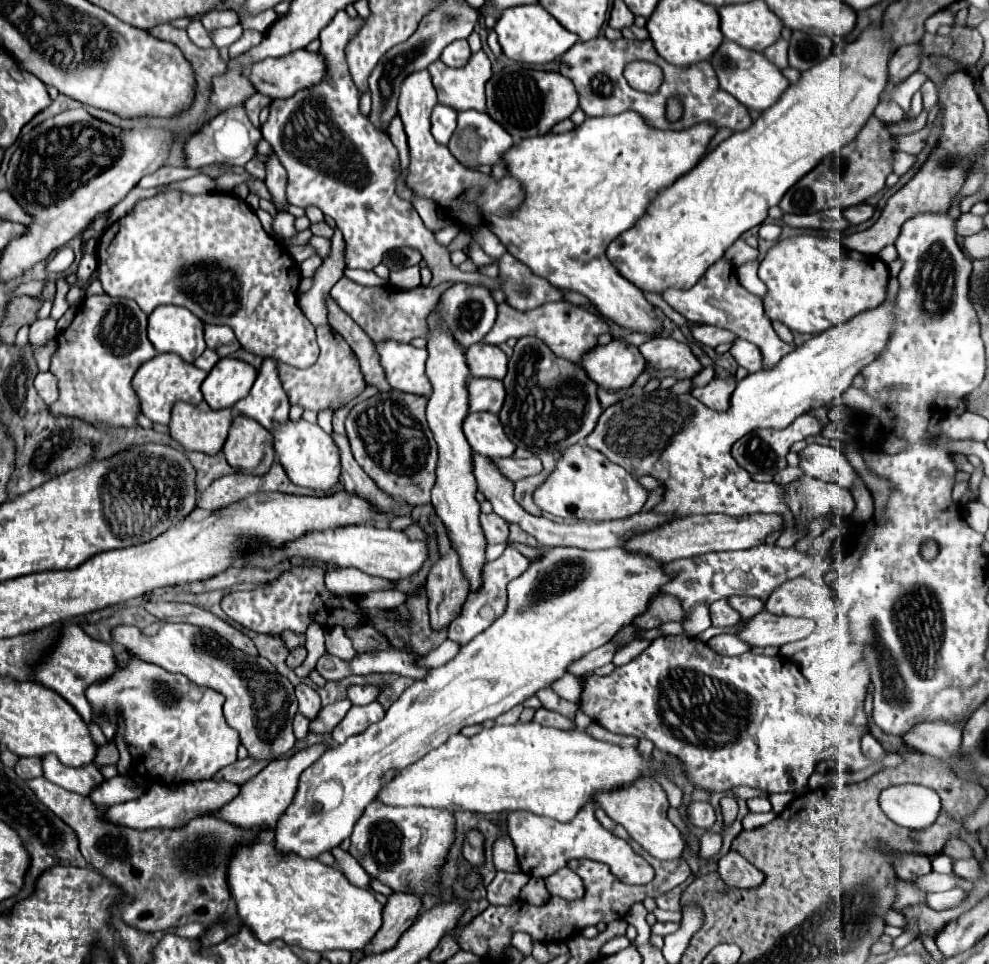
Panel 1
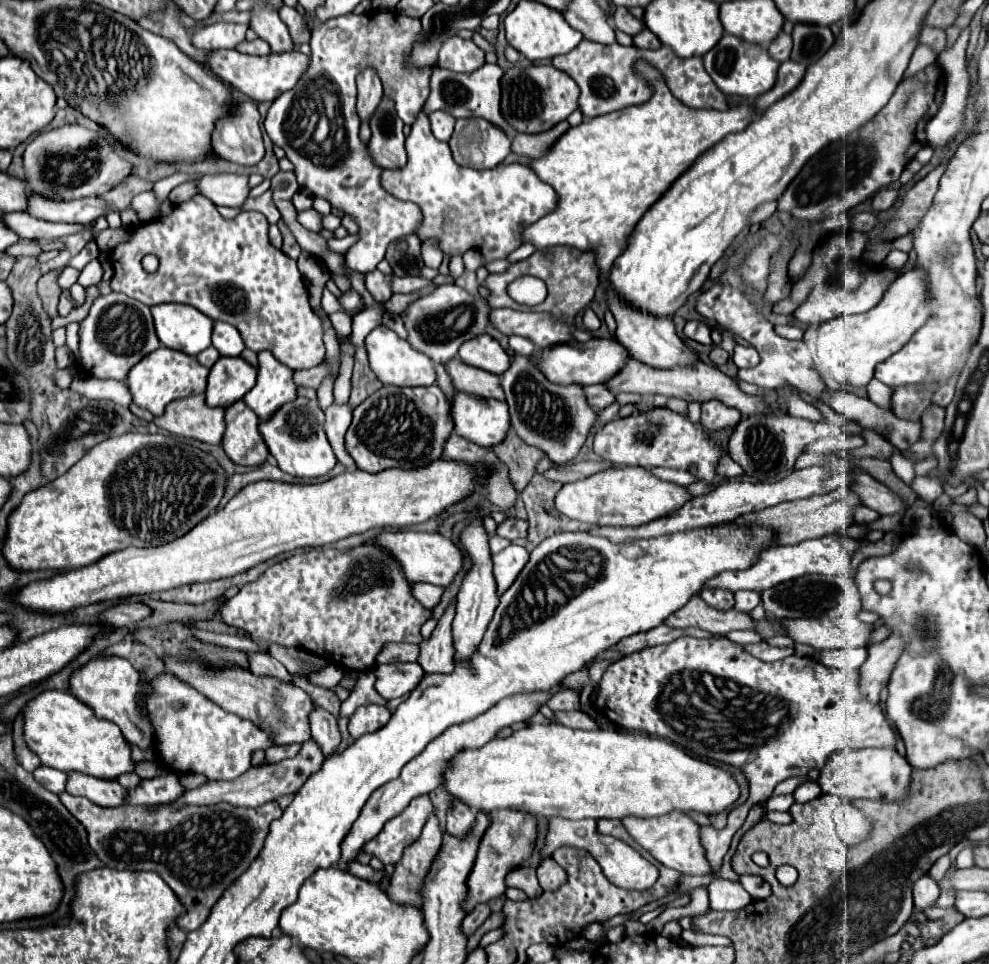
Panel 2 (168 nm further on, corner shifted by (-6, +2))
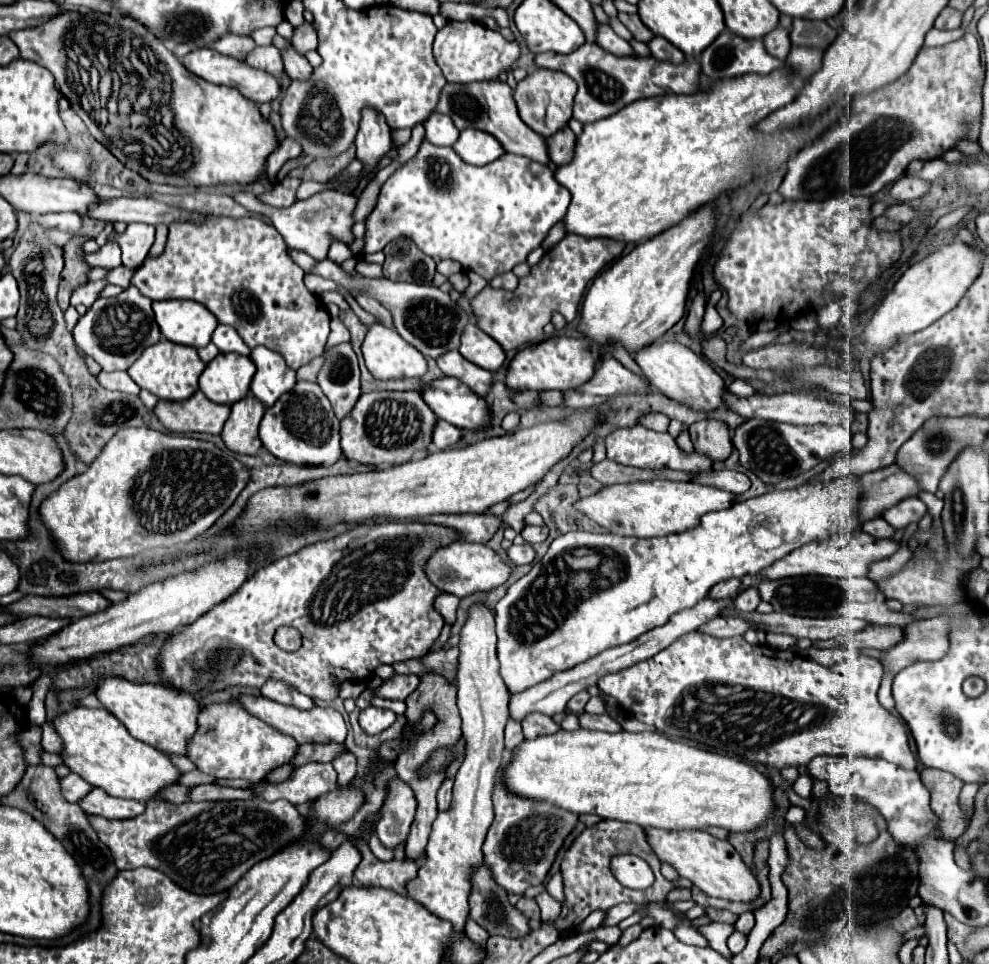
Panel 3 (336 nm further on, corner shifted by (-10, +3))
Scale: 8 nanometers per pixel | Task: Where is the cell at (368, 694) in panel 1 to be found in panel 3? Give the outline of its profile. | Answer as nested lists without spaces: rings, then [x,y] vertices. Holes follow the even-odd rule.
[[[396,674],[392,680],[386,680],[378,688],[378,696],[382,698],[392,698],[392,700],[406,700],[420,684],[418,676],[402,676]]]

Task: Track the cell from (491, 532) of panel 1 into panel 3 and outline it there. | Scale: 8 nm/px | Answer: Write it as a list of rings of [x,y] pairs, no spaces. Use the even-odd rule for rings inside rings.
[[[526,526],[522,530],[522,538],[530,544],[536,544],[536,542],[544,542],[548,538],[548,528],[546,526]]]

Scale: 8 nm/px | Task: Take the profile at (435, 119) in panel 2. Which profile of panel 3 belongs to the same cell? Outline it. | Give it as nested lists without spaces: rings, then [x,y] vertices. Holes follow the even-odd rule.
[[[434,112],[430,118],[426,118],[422,122],[426,134],[424,140],[436,144],[436,146],[452,146],[458,140],[458,128],[454,126],[454,122],[450,120],[450,116],[446,114],[438,114]]]

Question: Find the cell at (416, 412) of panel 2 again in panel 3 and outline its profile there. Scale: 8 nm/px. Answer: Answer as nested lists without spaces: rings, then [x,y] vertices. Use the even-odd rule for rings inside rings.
[[[368,392],[362,394],[352,412],[342,420],[340,446],[348,460],[366,466],[404,464],[424,456],[436,424],[434,412],[424,404],[420,392]]]

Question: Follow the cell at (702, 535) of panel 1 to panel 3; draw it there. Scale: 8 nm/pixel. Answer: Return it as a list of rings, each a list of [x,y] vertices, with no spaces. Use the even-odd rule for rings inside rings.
[[[896,464],[868,472],[868,476],[860,478],[860,484],[864,488],[860,506],[862,522],[882,516],[884,510],[896,506],[900,500],[918,496],[922,492],[920,484],[916,484],[916,480],[912,480],[912,476],[908,476],[902,468],[896,468]]]

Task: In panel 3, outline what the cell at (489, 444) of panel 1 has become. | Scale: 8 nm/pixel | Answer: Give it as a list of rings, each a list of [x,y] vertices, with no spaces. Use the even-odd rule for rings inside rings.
[[[442,376],[426,382],[420,394],[440,420],[460,430],[482,430],[492,420],[486,402],[456,378]]]

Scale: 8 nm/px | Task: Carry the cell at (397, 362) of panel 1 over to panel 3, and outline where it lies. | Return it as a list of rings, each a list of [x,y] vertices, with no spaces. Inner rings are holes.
[[[372,324],[362,344],[366,368],[374,378],[422,378],[426,358],[398,336],[394,328]]]

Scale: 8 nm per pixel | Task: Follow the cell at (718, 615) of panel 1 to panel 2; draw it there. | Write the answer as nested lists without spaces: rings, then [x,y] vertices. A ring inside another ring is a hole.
[[[704,589],[700,593],[700,597],[714,609],[720,611],[728,611],[734,607],[734,593],[732,591],[724,591],[724,589]]]

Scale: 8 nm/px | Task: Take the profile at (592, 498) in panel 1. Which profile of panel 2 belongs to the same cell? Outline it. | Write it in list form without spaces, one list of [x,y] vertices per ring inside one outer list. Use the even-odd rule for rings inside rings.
[[[612,467],[604,469],[602,473],[594,473],[592,477],[586,477],[586,481],[562,485],[562,489],[556,493],[554,503],[562,515],[576,521],[584,521],[590,525],[636,527],[676,511],[688,499],[692,497],[684,487],[662,481],[642,467]]]

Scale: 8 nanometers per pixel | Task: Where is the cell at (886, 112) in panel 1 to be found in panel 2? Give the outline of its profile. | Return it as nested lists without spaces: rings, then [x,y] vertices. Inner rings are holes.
[[[918,45],[918,47],[916,47],[916,51],[914,51],[914,55],[912,55],[912,59],[910,59],[910,65],[908,65],[908,69],[906,69],[904,79],[914,77],[916,73],[920,73],[924,67],[932,65],[934,61],[936,61],[934,51],[932,51],[930,47],[926,47],[926,45]]]

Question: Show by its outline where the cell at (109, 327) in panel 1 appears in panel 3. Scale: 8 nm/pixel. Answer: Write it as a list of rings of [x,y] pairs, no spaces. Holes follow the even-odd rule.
[[[136,286],[126,288],[120,296],[114,298],[98,298],[84,316],[80,316],[78,324],[72,330],[76,346],[86,354],[92,356],[104,372],[114,370],[128,370],[140,354],[160,340],[160,328],[154,320],[152,300],[142,296]]]

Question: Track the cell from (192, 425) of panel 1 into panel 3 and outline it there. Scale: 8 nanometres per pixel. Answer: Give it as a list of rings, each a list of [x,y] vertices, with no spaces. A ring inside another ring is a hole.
[[[200,390],[184,402],[158,400],[154,406],[158,420],[172,432],[206,432],[220,434],[224,422],[228,420],[230,406],[210,402]]]

